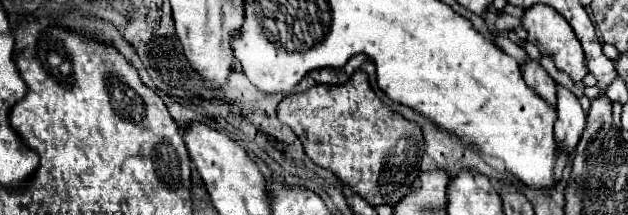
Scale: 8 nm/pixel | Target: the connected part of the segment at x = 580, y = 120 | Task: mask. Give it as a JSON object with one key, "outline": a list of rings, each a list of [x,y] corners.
{"outline":[[[556,85],[556,113],[558,119],[554,123],[554,133],[556,133],[556,141],[560,147],[564,147],[568,153],[576,147],[582,131],[584,131],[584,123],[586,123],[586,115],[580,107],[578,97],[568,91],[562,85]]]}

